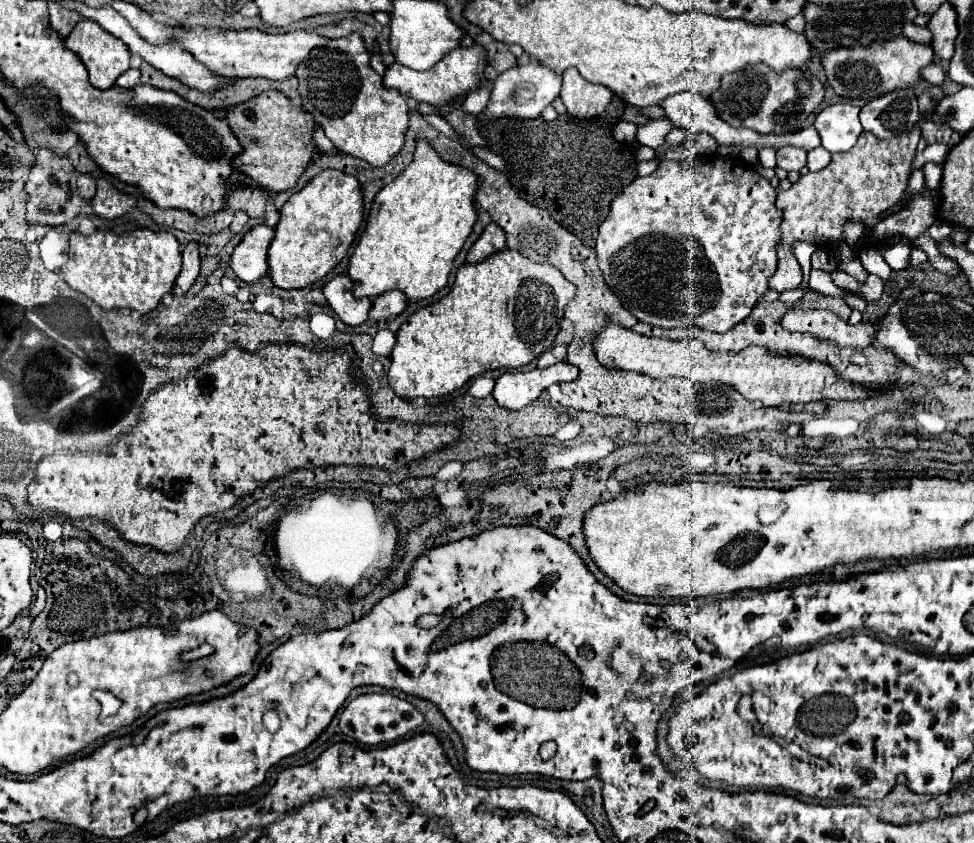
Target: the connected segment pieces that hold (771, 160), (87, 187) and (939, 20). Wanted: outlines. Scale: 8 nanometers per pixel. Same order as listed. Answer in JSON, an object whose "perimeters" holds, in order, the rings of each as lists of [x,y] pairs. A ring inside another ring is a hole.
{"perimeters":[[[[764,147],[758,153],[758,161],[762,167],[776,167],[776,151],[772,147]]],[[[78,175],[78,193],[82,199],[90,201],[96,193],[96,177],[90,175]]],[[[944,3],[928,21],[928,31],[932,33],[932,49],[938,59],[944,63],[950,61],[954,51],[954,39],[956,39],[956,11]]]]}

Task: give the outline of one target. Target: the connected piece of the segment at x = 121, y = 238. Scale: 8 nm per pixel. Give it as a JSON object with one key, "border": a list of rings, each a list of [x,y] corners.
{"border":[[[134,229],[116,235],[112,231],[96,231],[92,235],[72,233],[68,261],[62,265],[64,281],[104,309],[132,309],[148,313],[156,309],[182,269],[182,255],[172,233]]]}

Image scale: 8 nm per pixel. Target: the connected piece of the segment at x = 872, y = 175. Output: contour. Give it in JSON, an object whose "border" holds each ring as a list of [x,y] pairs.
{"border":[[[918,125],[888,141],[876,139],[872,133],[864,131],[850,151],[834,153],[828,167],[800,177],[788,191],[778,193],[776,207],[784,213],[784,221],[780,227],[782,243],[778,247],[778,269],[770,279],[770,289],[782,293],[802,283],[802,269],[792,255],[792,243],[796,239],[810,241],[824,251],[836,251],[836,241],[842,239],[842,229],[848,219],[862,221],[872,229],[880,221],[880,213],[898,205],[910,179],[910,163],[918,139]]]}

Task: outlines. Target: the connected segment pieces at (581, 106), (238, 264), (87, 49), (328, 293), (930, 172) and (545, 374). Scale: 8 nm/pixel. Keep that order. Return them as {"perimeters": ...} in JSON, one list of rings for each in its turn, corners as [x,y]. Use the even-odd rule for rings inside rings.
{"perimeters":[[[[574,67],[566,69],[562,73],[564,83],[562,83],[562,93],[560,99],[568,109],[568,115],[578,117],[578,119],[592,119],[598,117],[606,111],[608,103],[612,101],[614,93],[596,83],[588,83]]],[[[256,225],[234,247],[234,253],[230,259],[230,269],[244,283],[254,283],[256,279],[260,279],[268,273],[268,261],[266,261],[268,253],[266,251],[268,251],[272,239],[274,239],[274,229],[270,229],[266,225]]],[[[88,19],[80,21],[72,29],[72,33],[68,35],[68,39],[64,43],[86,65],[86,69],[90,73],[90,83],[96,89],[110,89],[110,87],[114,87],[116,79],[130,67],[130,51],[124,45],[124,41],[120,41],[112,33],[104,31],[96,21],[88,21]]],[[[338,275],[330,279],[322,291],[328,305],[340,317],[340,321],[350,327],[356,327],[368,319],[368,311],[372,303],[370,299],[354,299],[352,287],[354,283],[350,283],[348,275]]],[[[927,163],[921,169],[925,175],[925,186],[929,189],[938,189],[940,175],[942,175],[942,167],[936,163]]],[[[566,361],[546,369],[532,369],[524,373],[506,371],[496,379],[492,397],[506,409],[522,409],[524,405],[530,405],[534,399],[538,399],[538,395],[550,385],[574,381],[576,377],[578,369]]]]}

